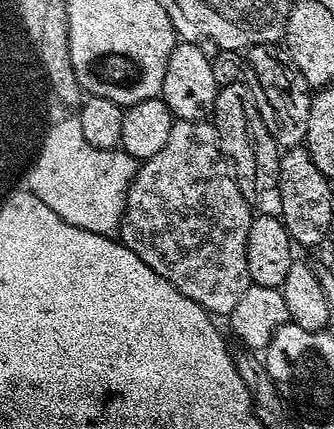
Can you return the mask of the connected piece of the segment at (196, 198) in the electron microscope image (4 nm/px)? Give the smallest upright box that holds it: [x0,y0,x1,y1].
[118,120,253,315]

